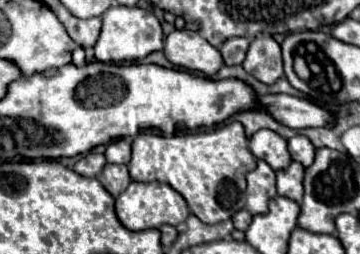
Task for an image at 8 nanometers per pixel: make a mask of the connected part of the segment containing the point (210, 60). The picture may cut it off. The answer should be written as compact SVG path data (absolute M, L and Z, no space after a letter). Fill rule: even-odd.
M173 30L165 38L165 56L171 64L203 72L205 76L213 76L221 66L223 58L217 48L213 48L207 40L203 40L193 30Z

